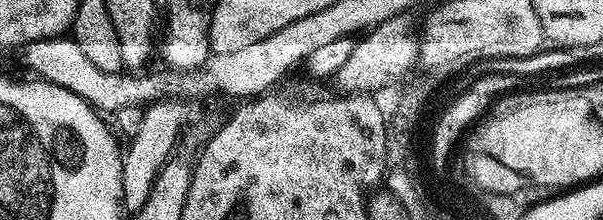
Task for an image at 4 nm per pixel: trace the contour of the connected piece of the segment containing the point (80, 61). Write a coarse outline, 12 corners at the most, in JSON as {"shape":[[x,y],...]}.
{"shape":[[67,36],[35,41],[24,61],[97,111],[170,99],[172,69],[98,71]]}

